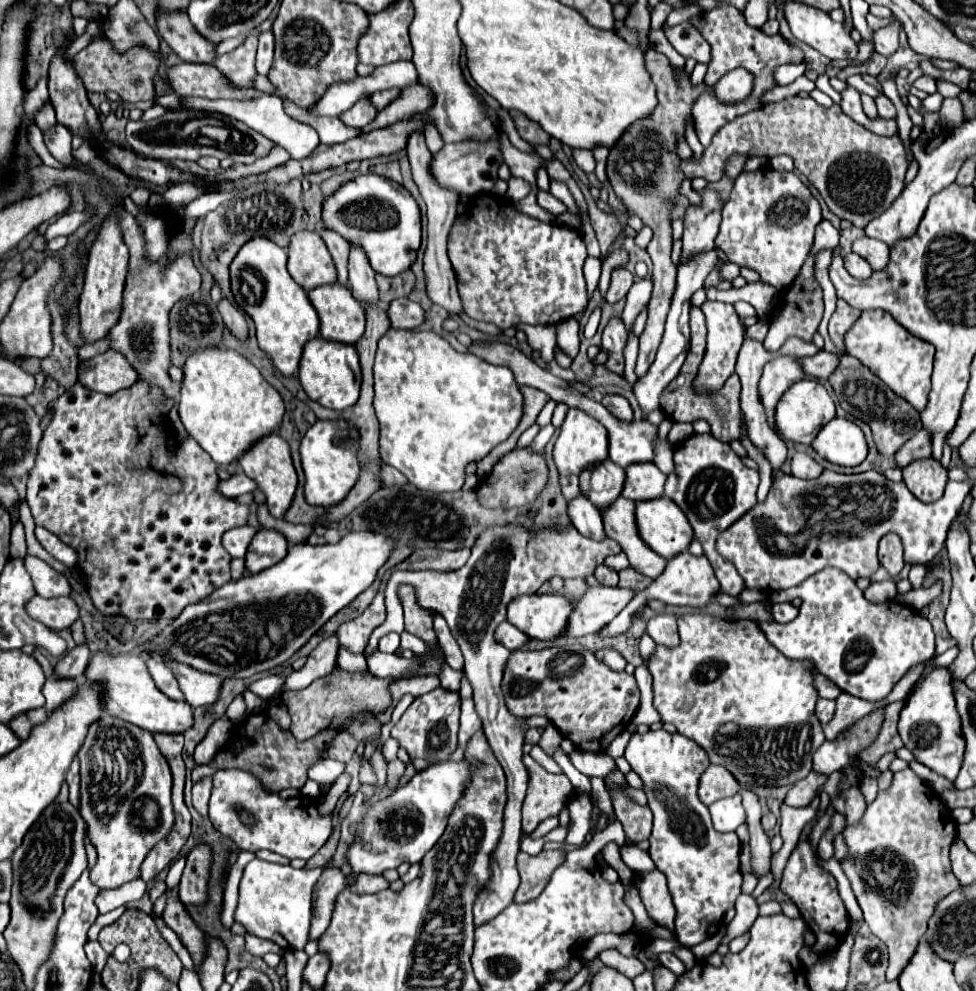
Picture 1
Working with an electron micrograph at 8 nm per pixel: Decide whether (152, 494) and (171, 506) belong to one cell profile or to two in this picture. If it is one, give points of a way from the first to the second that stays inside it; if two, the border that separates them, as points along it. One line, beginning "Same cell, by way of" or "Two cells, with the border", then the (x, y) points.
Same cell, by way of (163, 497)

